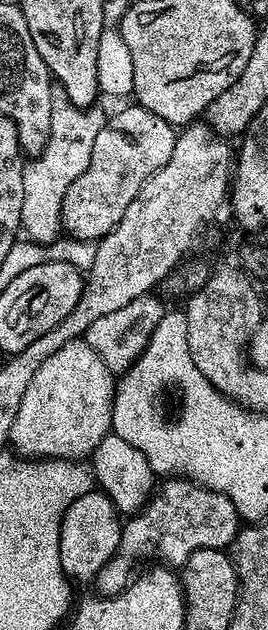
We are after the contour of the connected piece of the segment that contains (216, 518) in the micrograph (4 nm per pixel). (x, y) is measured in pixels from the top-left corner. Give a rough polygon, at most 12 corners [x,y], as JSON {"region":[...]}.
{"region":[[166,477],[122,525],[96,593],[123,593],[148,558],[181,568],[232,547],[227,496]]}

